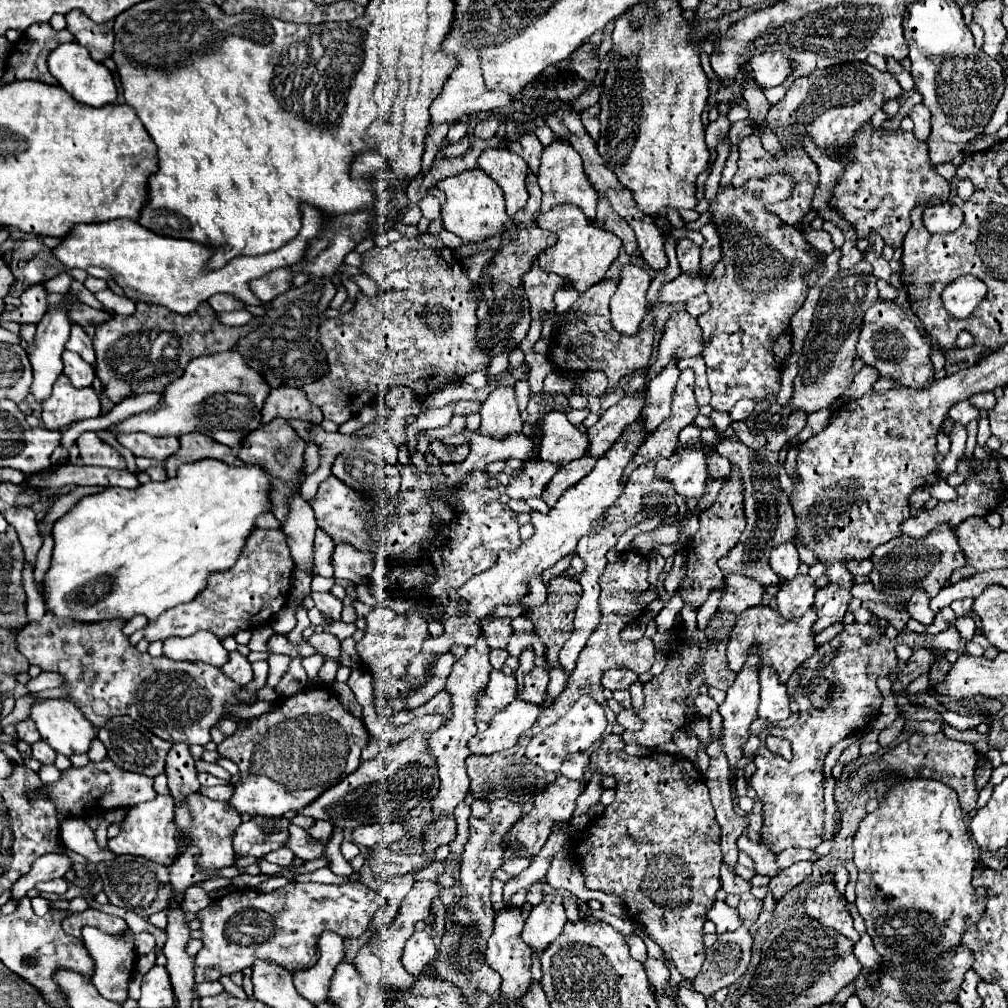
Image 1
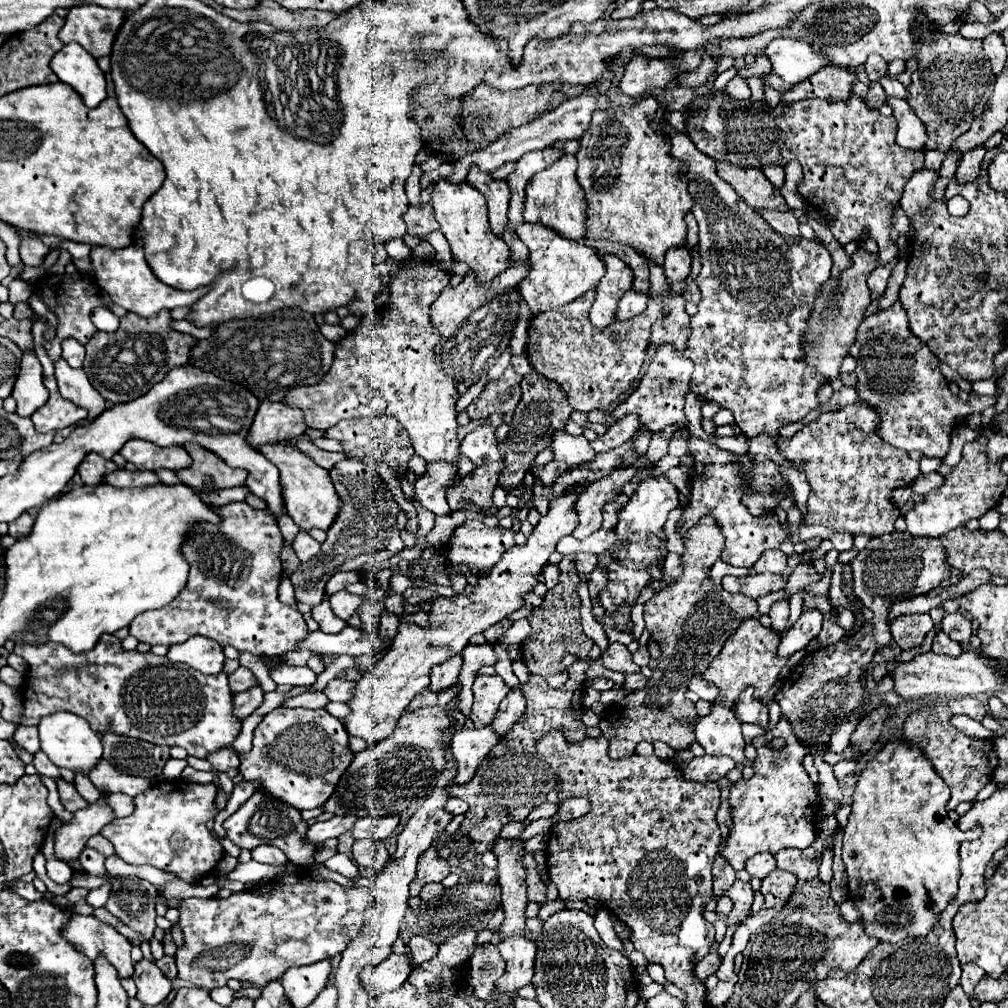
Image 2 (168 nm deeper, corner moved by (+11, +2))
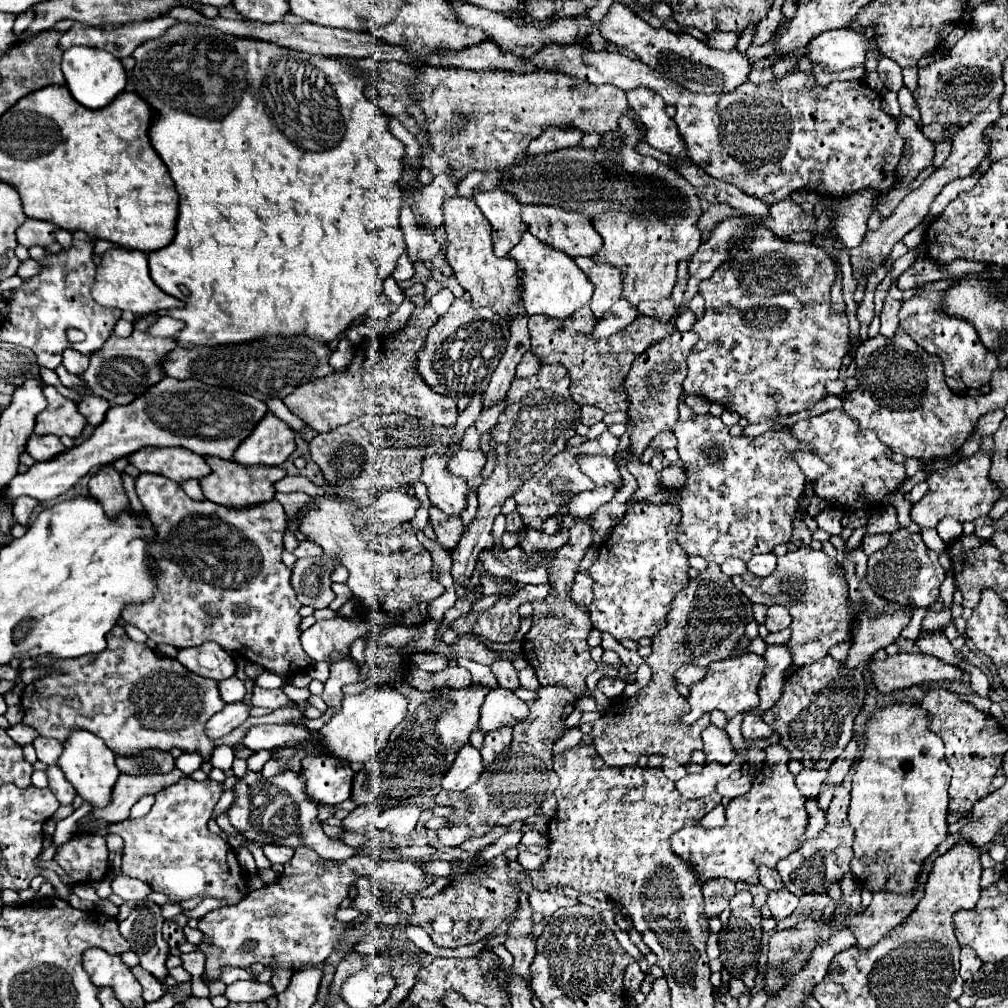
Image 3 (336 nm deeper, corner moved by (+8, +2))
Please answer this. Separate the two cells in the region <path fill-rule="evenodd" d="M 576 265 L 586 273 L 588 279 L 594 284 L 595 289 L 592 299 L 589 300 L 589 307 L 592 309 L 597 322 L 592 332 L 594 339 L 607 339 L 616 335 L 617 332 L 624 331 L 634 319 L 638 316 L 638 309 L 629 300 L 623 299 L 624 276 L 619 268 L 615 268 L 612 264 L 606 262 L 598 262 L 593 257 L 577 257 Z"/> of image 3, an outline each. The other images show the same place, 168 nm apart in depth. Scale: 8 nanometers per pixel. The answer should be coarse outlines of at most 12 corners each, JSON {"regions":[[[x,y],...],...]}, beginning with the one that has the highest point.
{"regions":[[[577,257],[595,289],[589,307],[600,320],[623,299],[619,268]],[[620,299],[595,322],[594,339],[610,338],[632,324],[638,313]]]}

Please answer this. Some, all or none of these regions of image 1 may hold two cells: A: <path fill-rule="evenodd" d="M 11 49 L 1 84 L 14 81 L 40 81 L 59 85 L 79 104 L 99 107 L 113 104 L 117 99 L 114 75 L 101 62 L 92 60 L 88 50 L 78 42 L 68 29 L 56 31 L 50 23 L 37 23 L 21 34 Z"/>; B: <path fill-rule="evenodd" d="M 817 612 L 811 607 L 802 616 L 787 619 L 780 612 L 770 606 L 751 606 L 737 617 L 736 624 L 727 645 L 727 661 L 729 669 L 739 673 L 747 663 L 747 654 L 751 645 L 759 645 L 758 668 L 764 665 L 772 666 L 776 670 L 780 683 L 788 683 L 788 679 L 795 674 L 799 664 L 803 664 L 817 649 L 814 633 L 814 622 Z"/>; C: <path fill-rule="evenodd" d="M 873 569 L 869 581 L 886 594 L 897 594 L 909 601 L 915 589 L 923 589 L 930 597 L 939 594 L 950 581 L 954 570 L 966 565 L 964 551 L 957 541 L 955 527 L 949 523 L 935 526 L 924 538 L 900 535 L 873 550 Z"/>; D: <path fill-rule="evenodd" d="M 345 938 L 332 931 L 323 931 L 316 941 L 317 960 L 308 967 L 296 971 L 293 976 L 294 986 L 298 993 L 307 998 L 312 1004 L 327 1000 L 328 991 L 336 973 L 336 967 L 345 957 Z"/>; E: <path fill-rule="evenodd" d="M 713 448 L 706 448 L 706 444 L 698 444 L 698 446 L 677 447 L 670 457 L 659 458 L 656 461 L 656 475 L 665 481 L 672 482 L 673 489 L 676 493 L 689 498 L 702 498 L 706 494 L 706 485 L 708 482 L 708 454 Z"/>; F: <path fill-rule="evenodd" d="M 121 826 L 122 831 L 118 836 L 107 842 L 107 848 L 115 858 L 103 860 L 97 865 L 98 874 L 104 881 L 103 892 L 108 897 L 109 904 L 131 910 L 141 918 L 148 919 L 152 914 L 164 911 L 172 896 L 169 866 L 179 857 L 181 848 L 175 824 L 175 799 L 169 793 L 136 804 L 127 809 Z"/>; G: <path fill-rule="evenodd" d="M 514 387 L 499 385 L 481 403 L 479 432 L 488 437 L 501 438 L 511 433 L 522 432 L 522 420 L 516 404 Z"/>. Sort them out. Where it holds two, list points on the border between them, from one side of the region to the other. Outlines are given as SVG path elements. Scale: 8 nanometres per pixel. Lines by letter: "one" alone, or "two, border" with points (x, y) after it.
A: two, border (74, 41), (62, 43), (46, 58), (47, 69), (59, 84)
B: one
C: one
D: one
E: one
F: two, border (115, 855), (130, 854), (133, 856), (144, 856), (168, 867)
G: one

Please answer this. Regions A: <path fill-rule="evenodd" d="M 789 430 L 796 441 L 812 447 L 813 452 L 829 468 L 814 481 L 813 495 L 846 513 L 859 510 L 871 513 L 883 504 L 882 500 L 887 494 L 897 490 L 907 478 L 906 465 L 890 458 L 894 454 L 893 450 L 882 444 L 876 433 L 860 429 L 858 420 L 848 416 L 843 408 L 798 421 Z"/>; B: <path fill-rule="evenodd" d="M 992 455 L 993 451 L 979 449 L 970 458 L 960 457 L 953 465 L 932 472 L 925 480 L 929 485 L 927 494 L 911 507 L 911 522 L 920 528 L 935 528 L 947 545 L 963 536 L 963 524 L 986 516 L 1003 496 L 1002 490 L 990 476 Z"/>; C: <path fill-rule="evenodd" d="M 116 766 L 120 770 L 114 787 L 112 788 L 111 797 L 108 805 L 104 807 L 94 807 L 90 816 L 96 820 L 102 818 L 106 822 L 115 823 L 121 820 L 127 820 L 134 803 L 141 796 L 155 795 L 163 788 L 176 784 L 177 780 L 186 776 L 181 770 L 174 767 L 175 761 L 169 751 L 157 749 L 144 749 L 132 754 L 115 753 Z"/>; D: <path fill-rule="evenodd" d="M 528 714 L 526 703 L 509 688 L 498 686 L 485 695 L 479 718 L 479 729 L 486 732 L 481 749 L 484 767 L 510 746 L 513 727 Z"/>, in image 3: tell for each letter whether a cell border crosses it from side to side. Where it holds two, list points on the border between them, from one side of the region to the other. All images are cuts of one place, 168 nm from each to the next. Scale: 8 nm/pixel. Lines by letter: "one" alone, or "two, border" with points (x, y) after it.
A: one
B: two, border (962, 524), (954, 517), (947, 515), (935, 528)
C: two, border (174, 768), (162, 773), (137, 775), (120, 773)
D: two, border (513, 726), (505, 724), (486, 733)

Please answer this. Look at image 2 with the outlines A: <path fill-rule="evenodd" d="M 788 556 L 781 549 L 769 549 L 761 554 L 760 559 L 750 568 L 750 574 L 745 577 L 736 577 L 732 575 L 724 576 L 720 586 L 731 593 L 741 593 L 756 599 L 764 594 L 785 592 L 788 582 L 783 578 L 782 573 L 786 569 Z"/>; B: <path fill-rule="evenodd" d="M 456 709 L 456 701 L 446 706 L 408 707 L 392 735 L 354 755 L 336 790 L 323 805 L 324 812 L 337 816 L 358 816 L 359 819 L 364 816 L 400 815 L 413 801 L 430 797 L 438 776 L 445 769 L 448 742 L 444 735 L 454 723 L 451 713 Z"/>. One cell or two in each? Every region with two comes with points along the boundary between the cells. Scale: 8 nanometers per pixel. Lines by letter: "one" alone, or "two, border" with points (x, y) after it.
A: two, border (751, 572), (768, 571), (781, 574)
B: one

